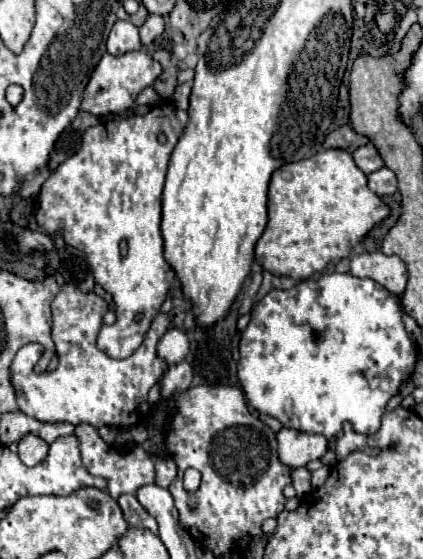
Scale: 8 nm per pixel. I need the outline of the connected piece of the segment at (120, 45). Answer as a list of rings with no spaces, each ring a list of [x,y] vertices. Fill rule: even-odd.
[[[117,20],[107,38],[107,52],[117,56],[139,48],[141,48],[141,42],[139,42],[137,28],[127,20]]]

